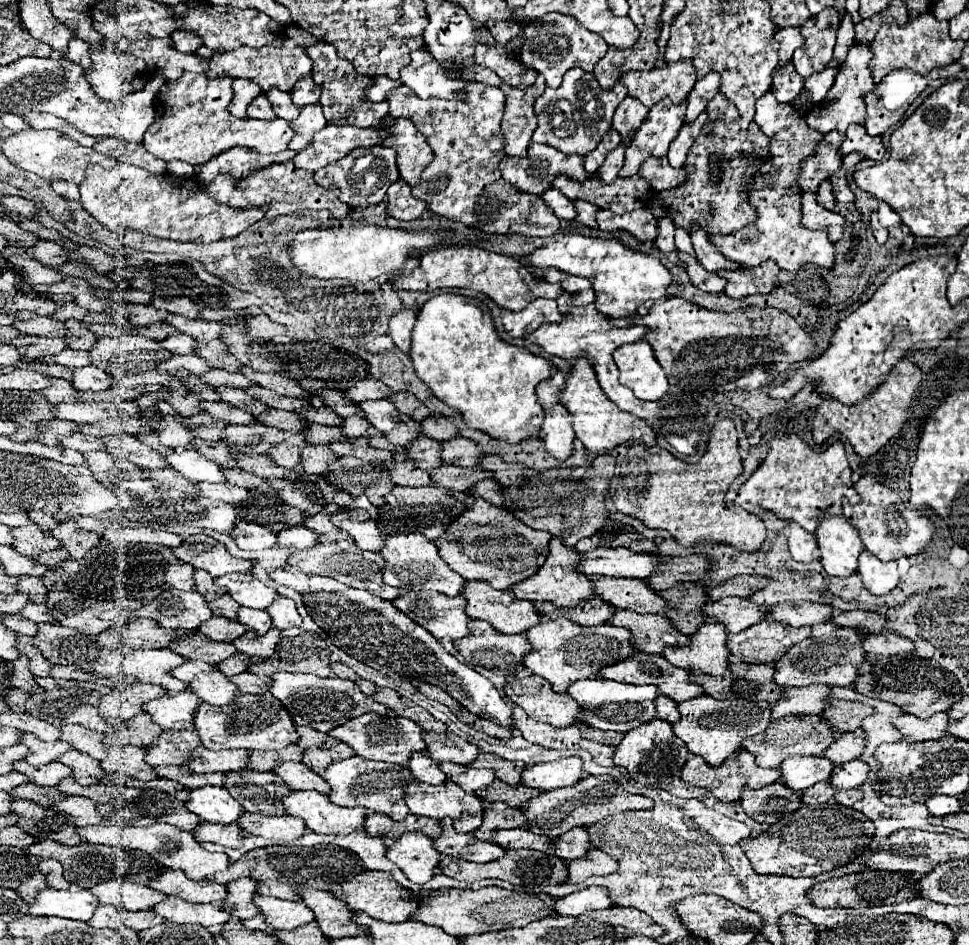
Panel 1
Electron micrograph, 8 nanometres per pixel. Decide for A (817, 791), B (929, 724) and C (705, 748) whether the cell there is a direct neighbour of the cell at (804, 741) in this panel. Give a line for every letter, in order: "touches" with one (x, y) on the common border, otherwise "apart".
A: apart
B: apart
C: touches (754, 735)

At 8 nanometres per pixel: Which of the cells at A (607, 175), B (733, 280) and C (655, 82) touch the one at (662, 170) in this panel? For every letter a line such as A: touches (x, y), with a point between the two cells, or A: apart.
A: apart
B: apart
C: apart

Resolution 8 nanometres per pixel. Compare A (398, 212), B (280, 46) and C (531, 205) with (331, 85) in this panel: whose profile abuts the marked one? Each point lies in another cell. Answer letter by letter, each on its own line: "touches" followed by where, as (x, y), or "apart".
A: apart
B: touches (310, 58)
C: touches (387, 109)

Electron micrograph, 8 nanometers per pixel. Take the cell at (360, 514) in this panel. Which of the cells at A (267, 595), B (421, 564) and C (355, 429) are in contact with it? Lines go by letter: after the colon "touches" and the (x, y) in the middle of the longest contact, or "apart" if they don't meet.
A: apart
B: touches (383, 544)
C: apart

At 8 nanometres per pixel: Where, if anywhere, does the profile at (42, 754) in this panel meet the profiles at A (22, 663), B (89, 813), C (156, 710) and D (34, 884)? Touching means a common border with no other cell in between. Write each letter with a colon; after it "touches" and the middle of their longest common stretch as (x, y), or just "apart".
A: apart
B: apart
C: apart
D: apart

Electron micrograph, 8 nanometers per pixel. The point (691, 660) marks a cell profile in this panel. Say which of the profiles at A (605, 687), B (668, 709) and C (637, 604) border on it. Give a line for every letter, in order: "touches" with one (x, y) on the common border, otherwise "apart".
A: apart
B: apart
C: apart

